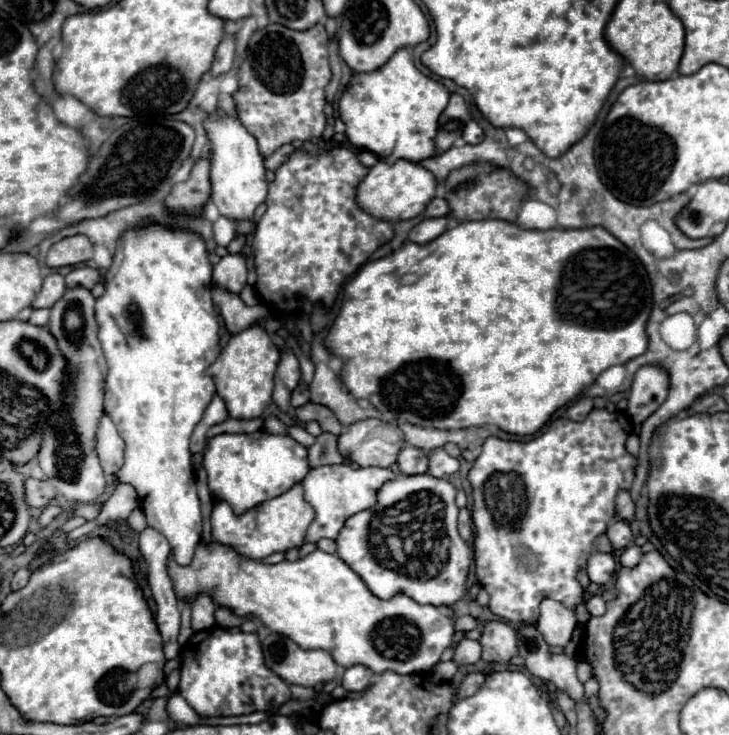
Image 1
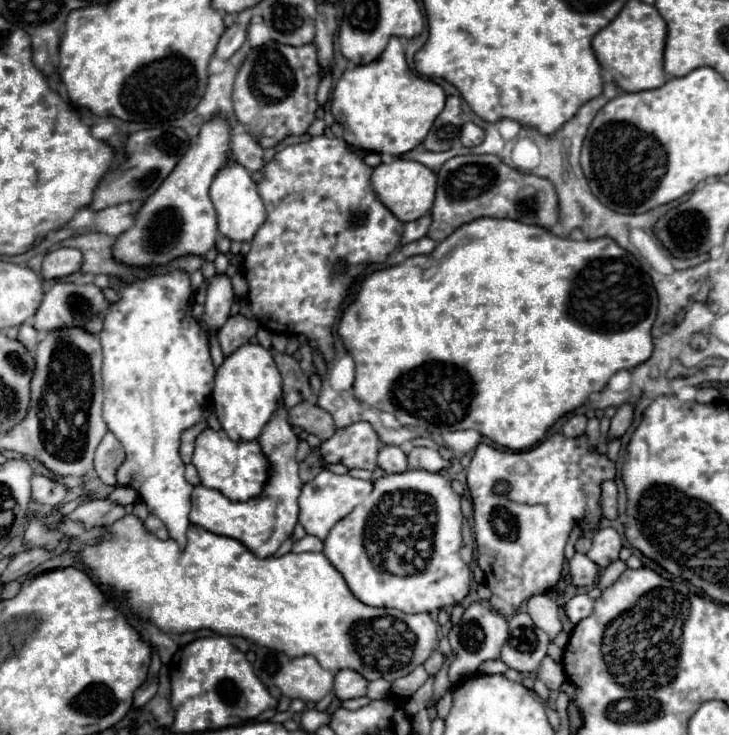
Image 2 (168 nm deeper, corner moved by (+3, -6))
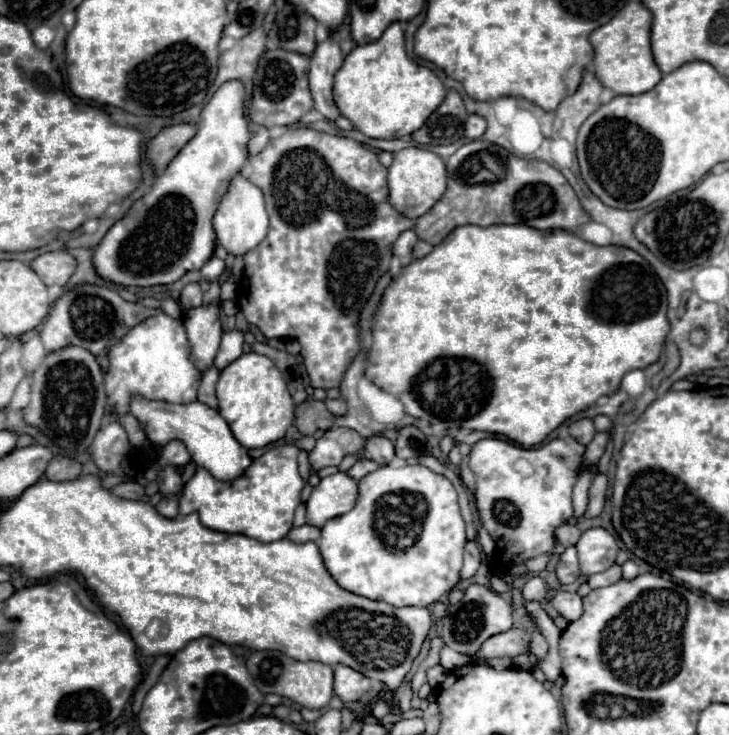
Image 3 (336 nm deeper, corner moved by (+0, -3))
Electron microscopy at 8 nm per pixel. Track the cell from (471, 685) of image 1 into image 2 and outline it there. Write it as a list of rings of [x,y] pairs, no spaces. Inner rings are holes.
[[[449,689],[441,699],[439,699],[439,703],[437,703],[437,711],[439,711],[439,717],[447,717],[447,713],[451,711],[451,707],[453,707],[453,691]]]

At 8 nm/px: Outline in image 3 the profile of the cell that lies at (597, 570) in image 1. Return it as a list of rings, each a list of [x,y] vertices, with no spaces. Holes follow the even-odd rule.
[[[574,546],[566,548],[564,554],[560,556],[558,564],[556,564],[556,578],[562,582],[562,584],[570,584],[578,578],[578,556],[576,556],[576,550]]]

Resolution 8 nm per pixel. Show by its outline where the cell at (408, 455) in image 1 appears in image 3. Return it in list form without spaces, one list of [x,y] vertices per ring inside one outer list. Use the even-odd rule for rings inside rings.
[[[372,436],[366,440],[364,456],[370,460],[376,460],[380,464],[390,464],[396,458],[394,444],[392,444],[392,440],[388,440],[384,436]]]

